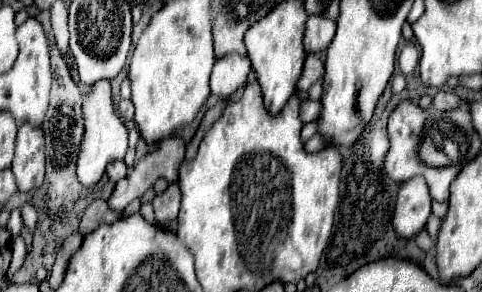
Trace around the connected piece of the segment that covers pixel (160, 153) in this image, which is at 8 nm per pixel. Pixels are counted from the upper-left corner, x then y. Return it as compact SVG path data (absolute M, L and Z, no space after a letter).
M169 137L159 143L153 153L141 157L129 177L121 179L109 197L111 209L125 209L133 199L139 199L159 177L177 183L179 165L185 157L185 143L181 137Z

